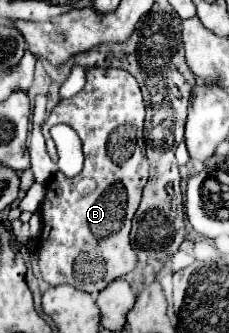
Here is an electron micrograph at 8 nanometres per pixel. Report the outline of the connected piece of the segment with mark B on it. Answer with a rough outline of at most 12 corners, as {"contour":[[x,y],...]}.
{"contour":[[88,68],[42,134],[72,126],[84,168],[40,206],[50,286],[98,294],[136,266],[148,180],[132,74]]}

